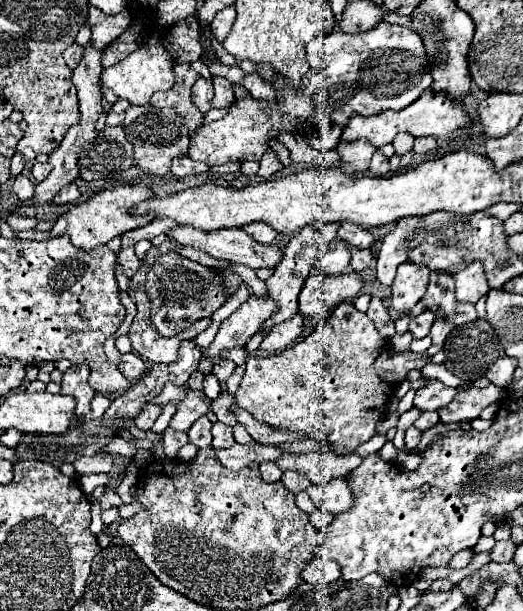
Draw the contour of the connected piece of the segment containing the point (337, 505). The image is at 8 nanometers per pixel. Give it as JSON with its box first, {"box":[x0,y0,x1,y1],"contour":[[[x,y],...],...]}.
{"box":[307,477,353,515],"contour":[[[335,477],[323,485],[311,485],[307,489],[307,493],[309,493],[309,497],[317,509],[325,509],[333,515],[347,511],[353,503],[353,495],[349,491],[349,485],[341,477]]]}

